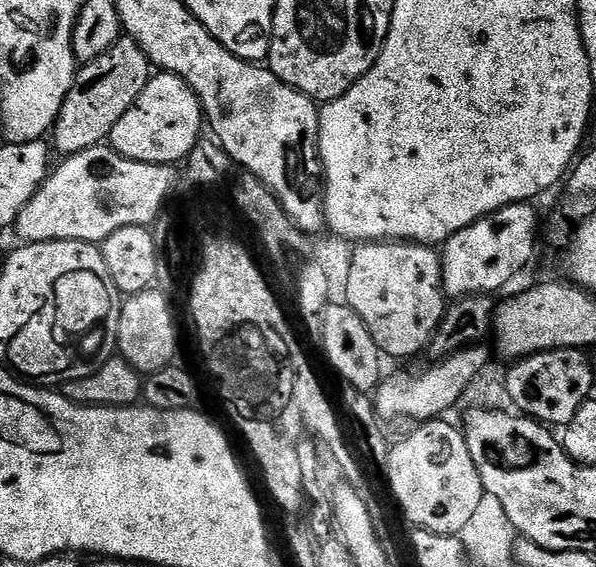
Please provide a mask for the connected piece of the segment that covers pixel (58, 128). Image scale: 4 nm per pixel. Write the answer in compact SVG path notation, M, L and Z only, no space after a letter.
M127 38L120 39L94 62L83 65L76 73L76 81L72 83L70 94L66 94L66 102L62 104L50 133L51 147L55 151L57 148L61 152L59 155L64 158L87 148L101 147L111 137L114 126L118 126L118 118L122 118L122 114L134 106L153 72L142 46Z

